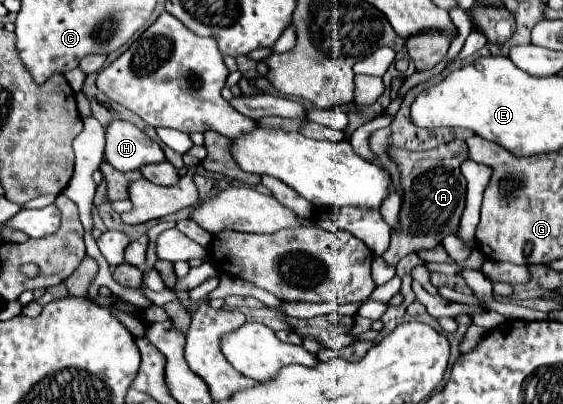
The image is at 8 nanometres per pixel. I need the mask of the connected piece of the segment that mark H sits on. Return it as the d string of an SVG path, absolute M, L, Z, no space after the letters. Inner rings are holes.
M110 120L104 128L106 148L104 160L120 172L138 170L146 164L164 162L162 148L142 130L124 120Z

